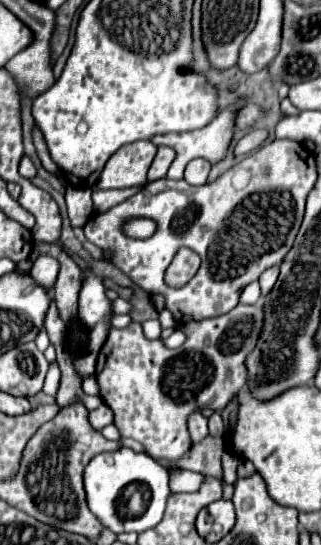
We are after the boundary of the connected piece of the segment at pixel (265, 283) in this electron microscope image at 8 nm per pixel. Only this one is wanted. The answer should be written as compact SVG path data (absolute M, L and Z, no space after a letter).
M272 266L272 268L268 268L266 272L262 272L262 276L258 278L260 288L262 288L262 294L268 294L268 292L272 290L276 278L278 278L278 266Z

